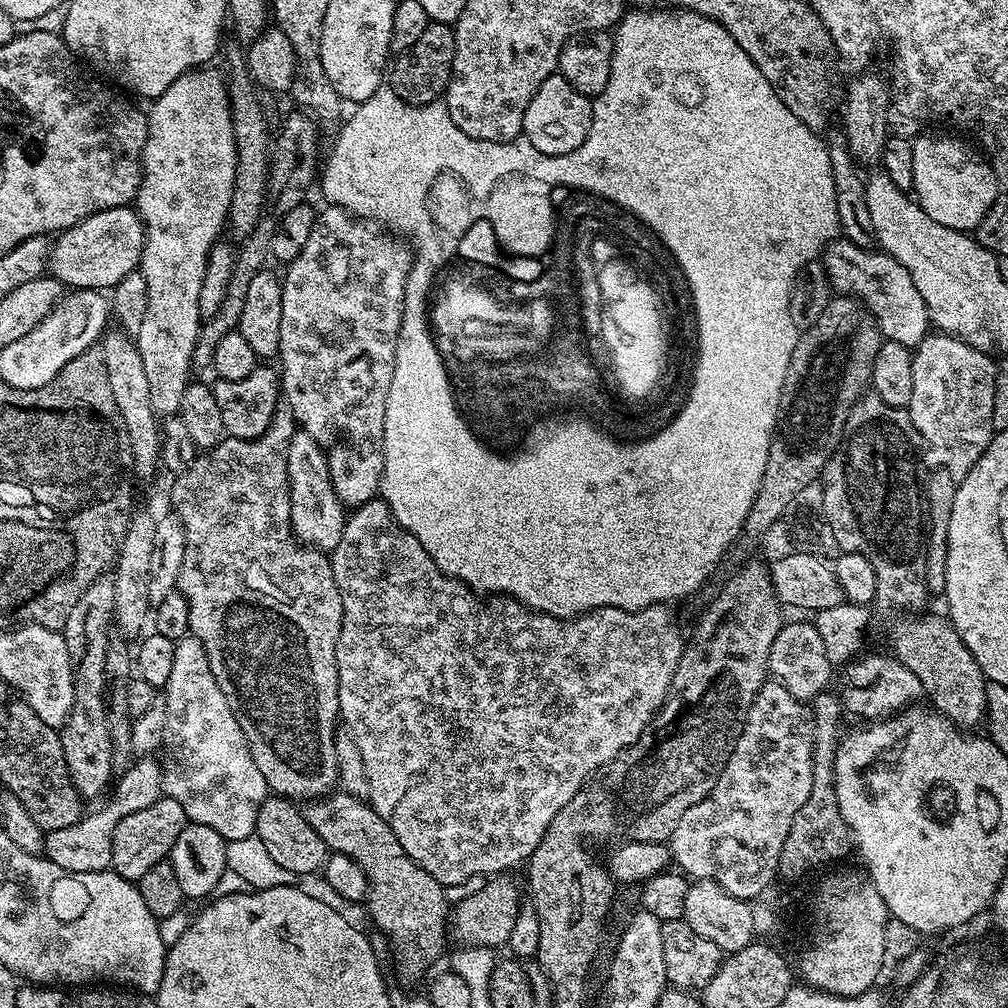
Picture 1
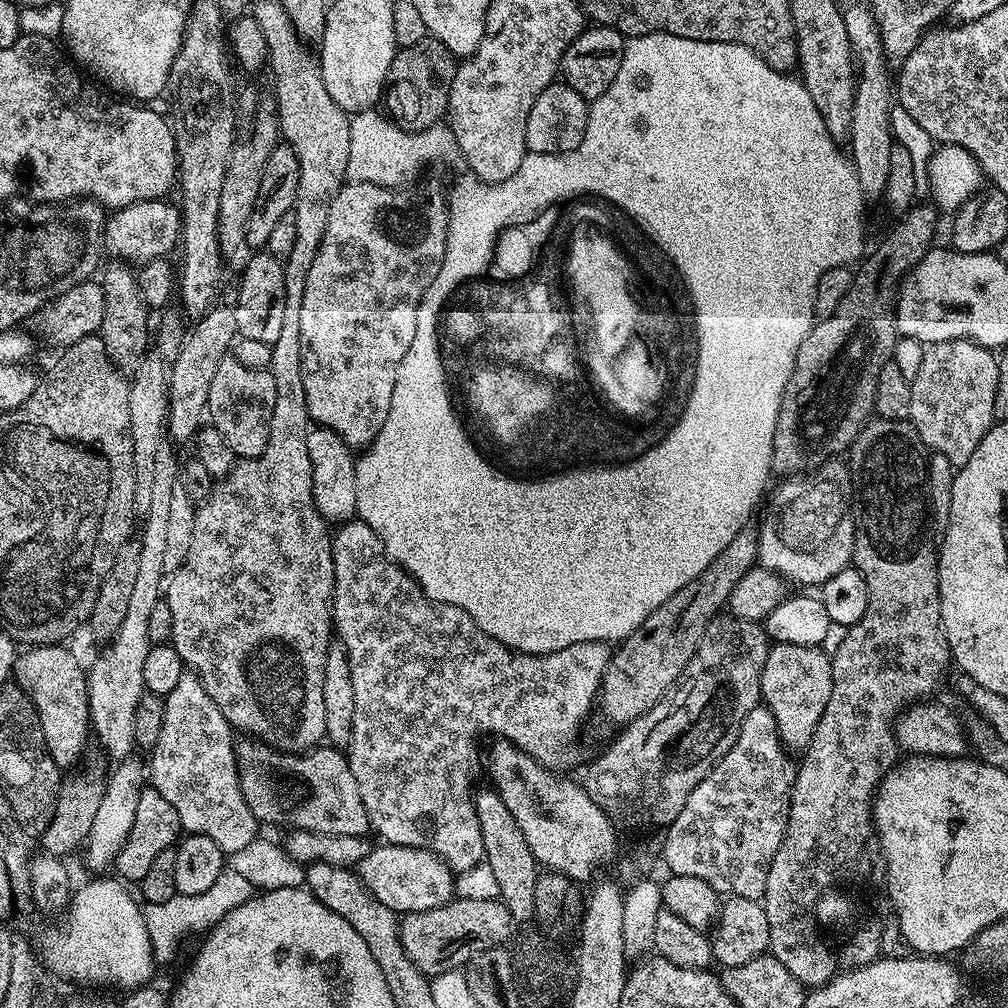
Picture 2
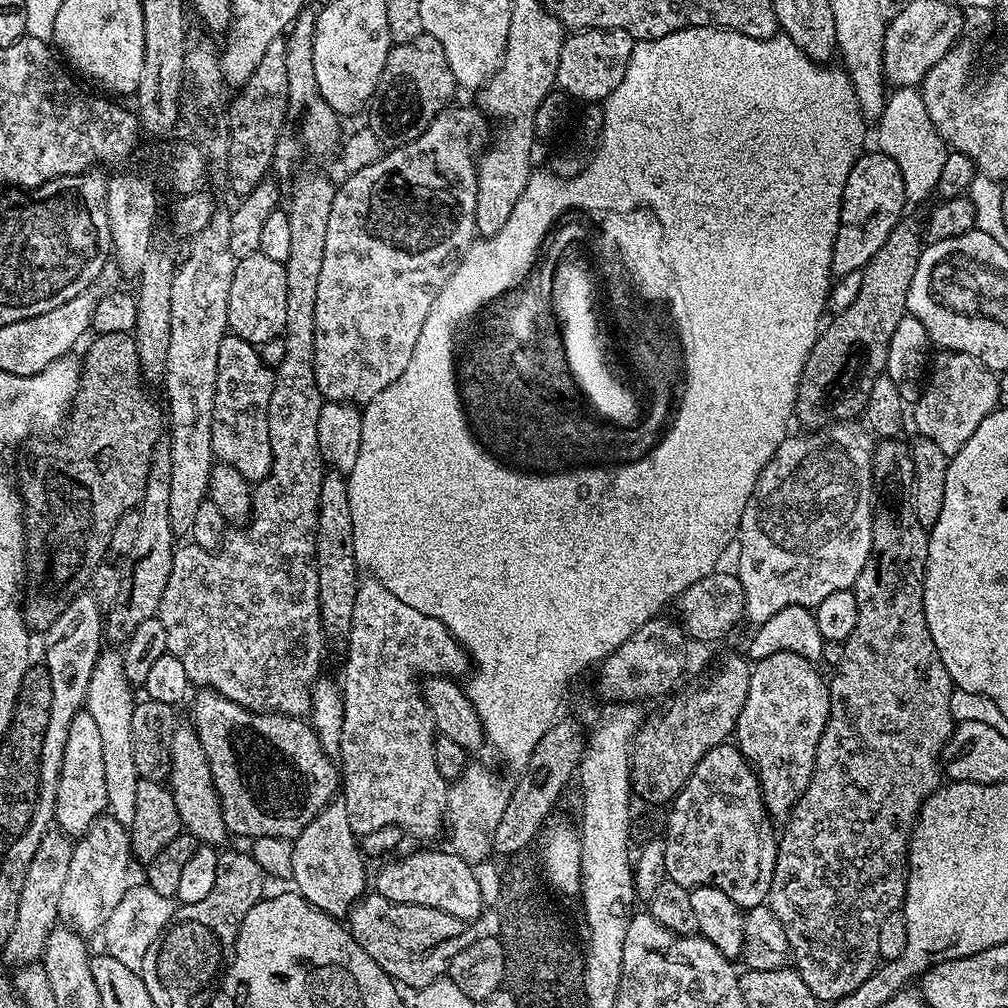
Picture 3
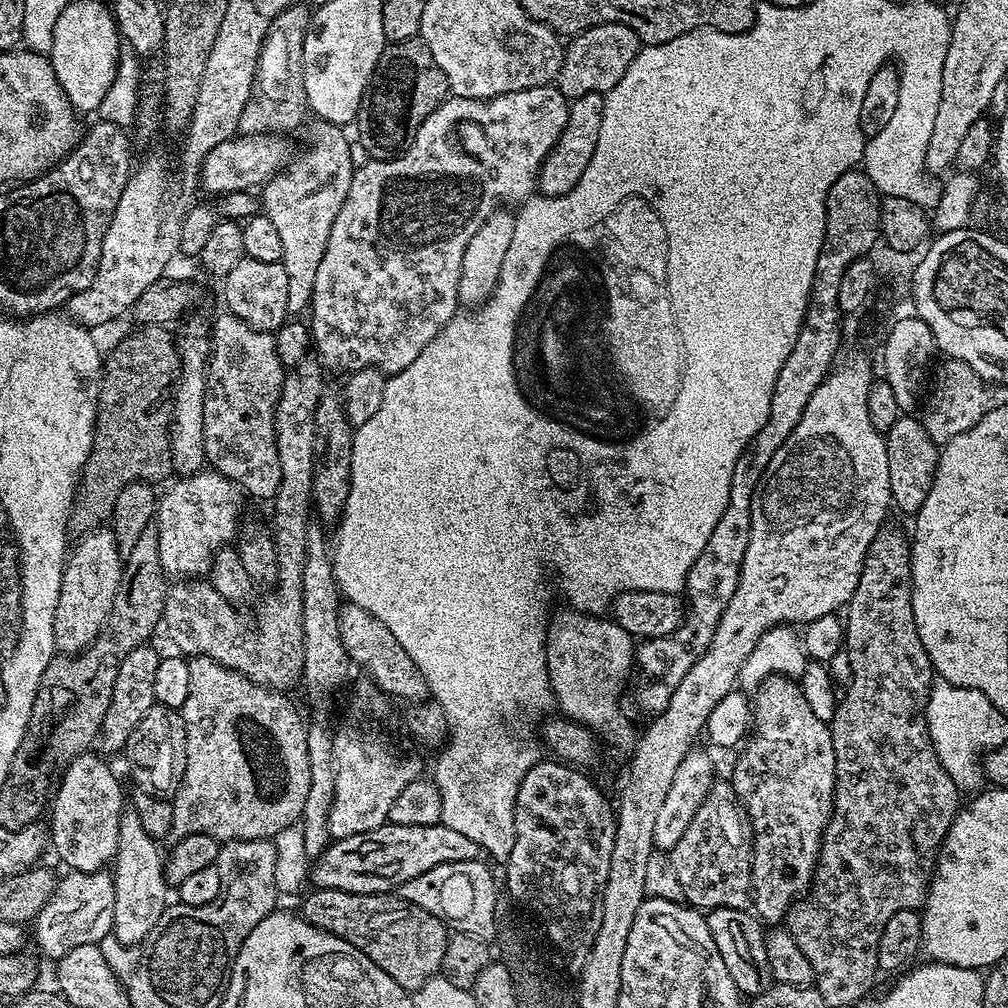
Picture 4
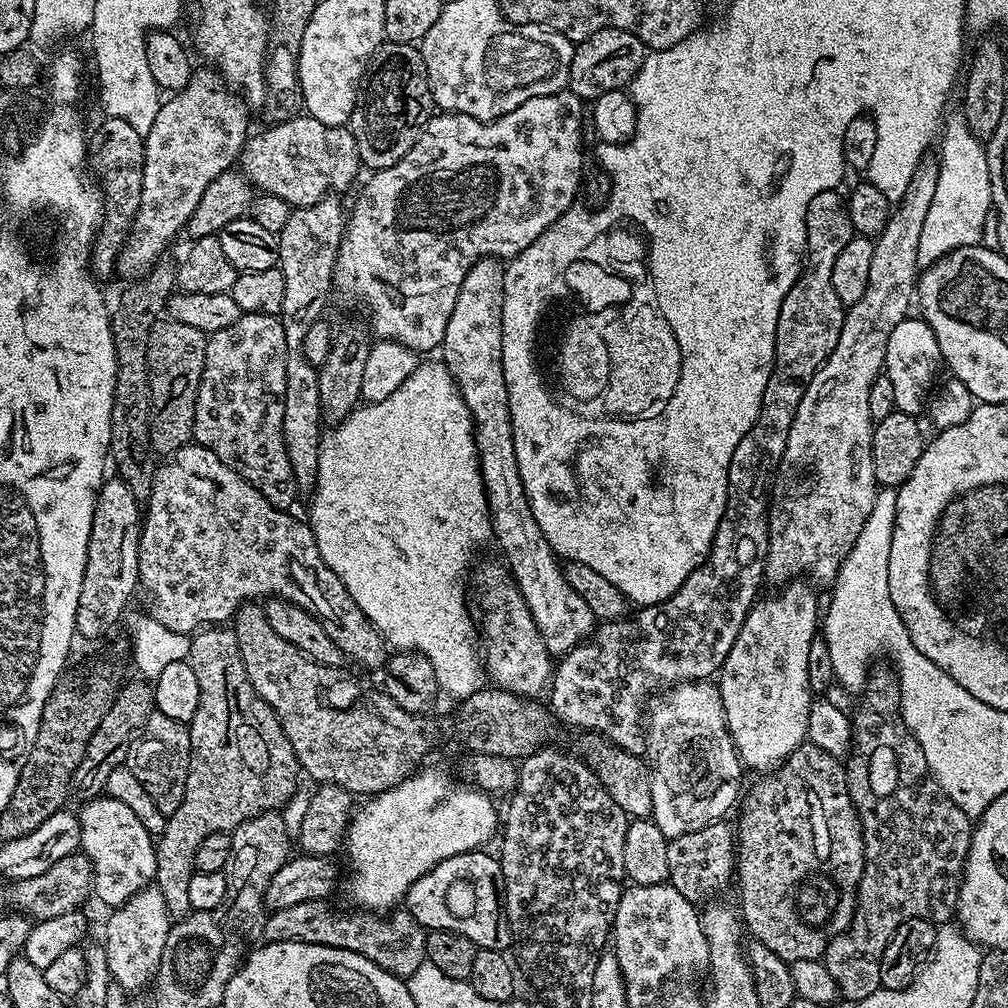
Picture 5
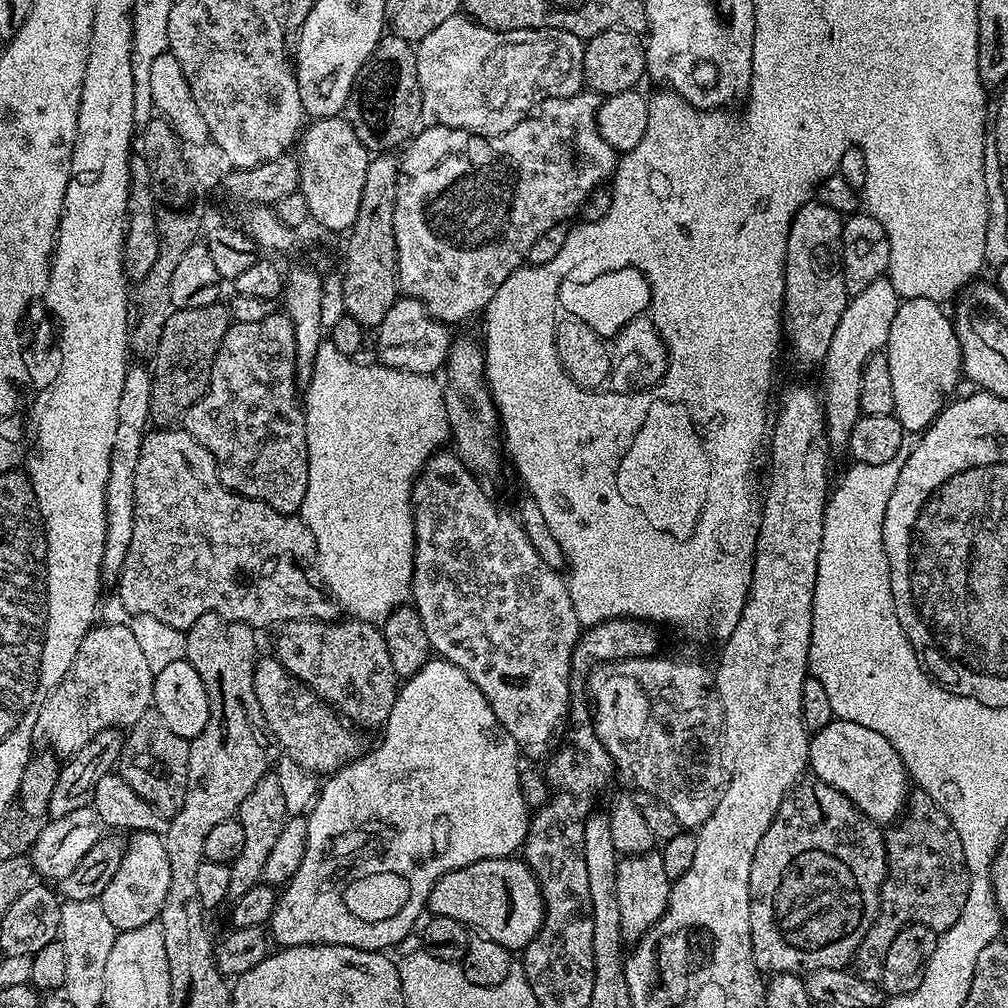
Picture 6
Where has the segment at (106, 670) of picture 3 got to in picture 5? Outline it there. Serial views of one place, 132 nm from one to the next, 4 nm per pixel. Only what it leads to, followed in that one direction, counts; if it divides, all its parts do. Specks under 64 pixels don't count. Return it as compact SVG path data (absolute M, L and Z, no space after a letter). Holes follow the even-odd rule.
M154 886L146 887L107 914L108 925L104 928L102 943L113 981L125 990L144 987L147 989L156 968L160 965L170 927L166 904L162 902L162 890Z

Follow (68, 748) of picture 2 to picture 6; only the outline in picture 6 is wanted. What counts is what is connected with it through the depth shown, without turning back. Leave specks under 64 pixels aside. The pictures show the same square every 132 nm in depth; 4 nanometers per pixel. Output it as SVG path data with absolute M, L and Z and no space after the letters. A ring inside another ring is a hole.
M133 832L126 840L122 866L118 866L118 874L114 874L99 902L117 933L138 930L138 926L146 926L159 917L166 890L170 890L170 858L166 858L163 839L155 832Z

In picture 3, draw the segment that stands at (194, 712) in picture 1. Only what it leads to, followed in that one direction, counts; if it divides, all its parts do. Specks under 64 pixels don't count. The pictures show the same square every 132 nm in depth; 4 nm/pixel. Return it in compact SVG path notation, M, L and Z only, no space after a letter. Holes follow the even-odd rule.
M188 726L177 727L172 743L172 774L170 787L174 806L178 806L180 823L196 837L197 841L208 846L220 846L224 839L229 839L228 827L224 824L224 815L220 809L220 795L212 784L212 775L206 754L200 749L200 739Z

